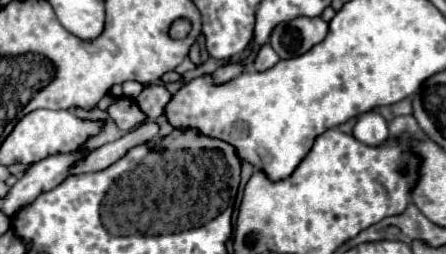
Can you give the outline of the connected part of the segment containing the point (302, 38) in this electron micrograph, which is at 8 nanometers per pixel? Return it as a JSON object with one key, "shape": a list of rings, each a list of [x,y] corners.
{"shape":[[[298,17],[288,23],[280,23],[270,37],[272,49],[280,59],[292,59],[308,53],[314,45],[328,35],[328,23],[320,17]]]}

